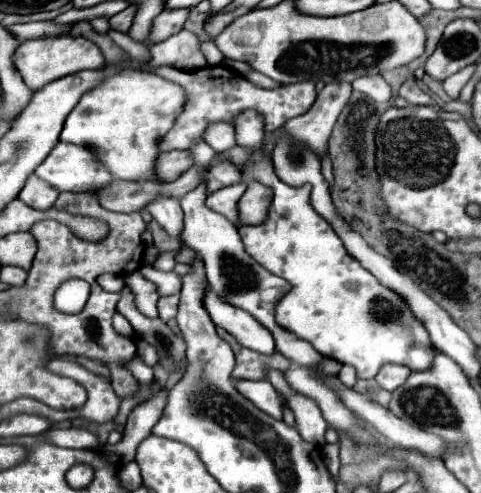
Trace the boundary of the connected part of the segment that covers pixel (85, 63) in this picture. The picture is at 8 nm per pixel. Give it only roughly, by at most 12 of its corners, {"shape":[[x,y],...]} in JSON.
{"shape":[[72,35],[24,41],[16,67],[40,85],[106,69],[96,43]]}

